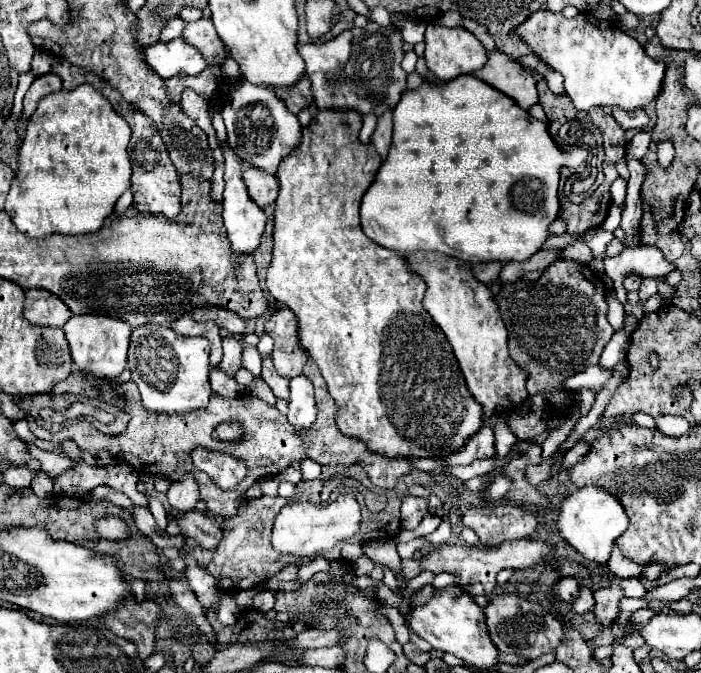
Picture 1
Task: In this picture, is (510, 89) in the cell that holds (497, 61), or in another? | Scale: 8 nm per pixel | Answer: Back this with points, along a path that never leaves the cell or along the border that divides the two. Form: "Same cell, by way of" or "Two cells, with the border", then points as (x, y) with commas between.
Same cell, by way of (502, 75)

